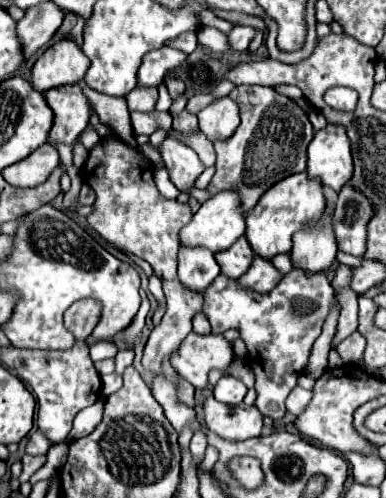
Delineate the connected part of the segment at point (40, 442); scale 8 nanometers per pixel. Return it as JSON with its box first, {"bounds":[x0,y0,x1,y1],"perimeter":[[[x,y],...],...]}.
{"bounds":[27,429,51,455],"perimeter":[[[39,429],[31,433],[31,439],[27,443],[27,453],[29,455],[45,455],[49,451],[49,447],[51,447],[49,439]]]}

